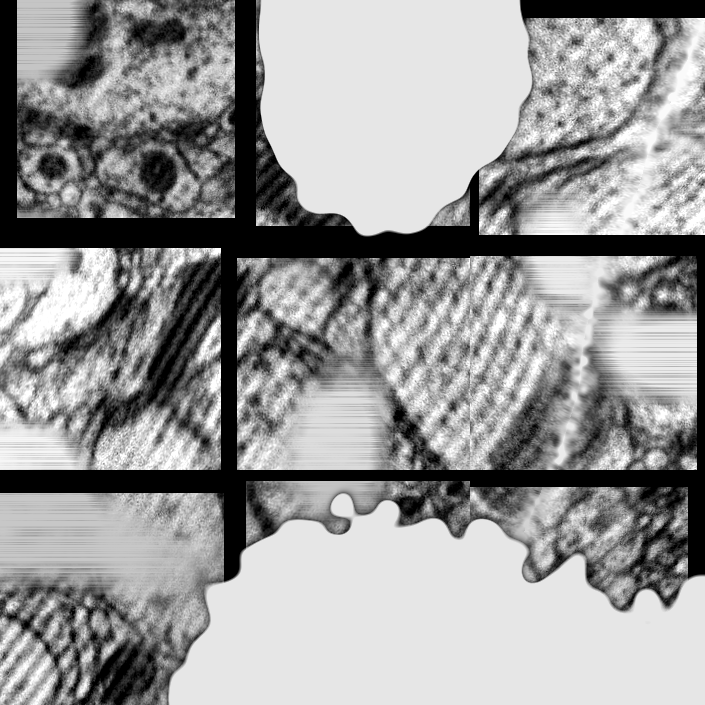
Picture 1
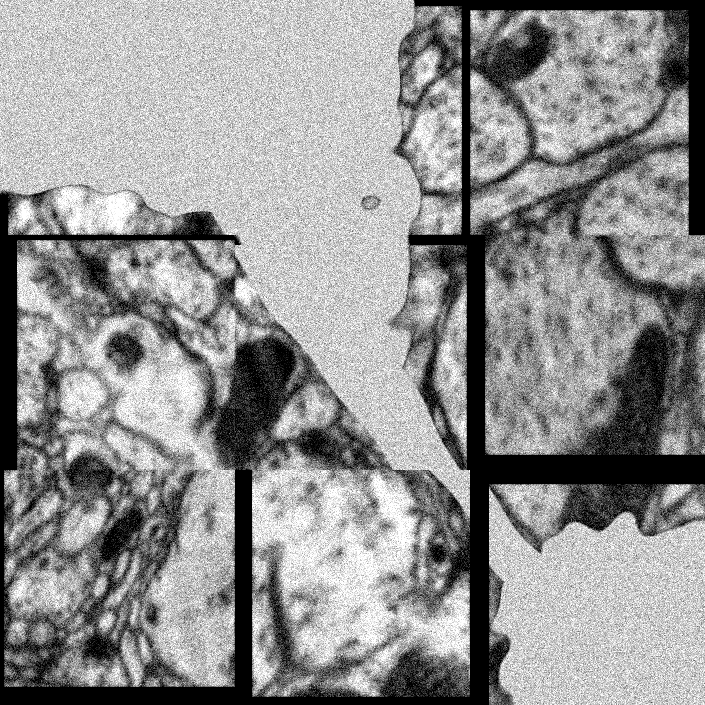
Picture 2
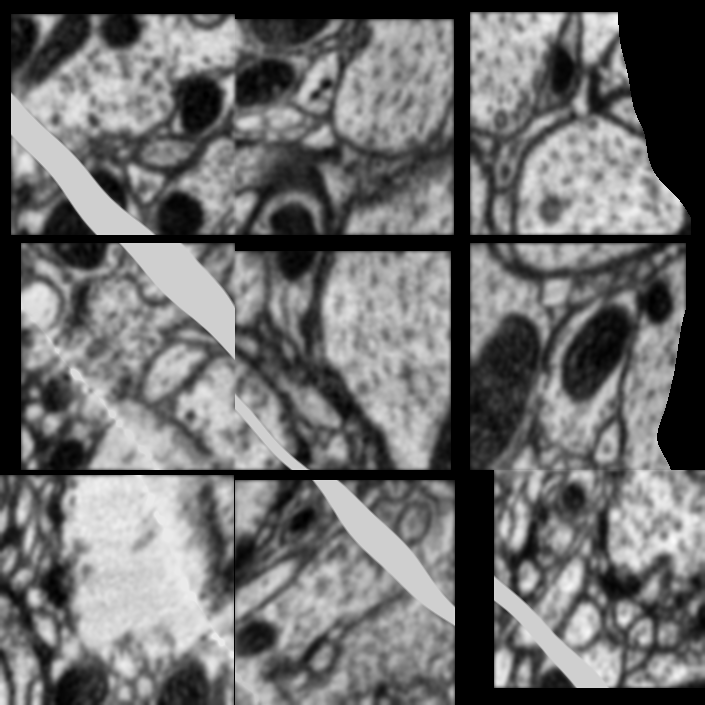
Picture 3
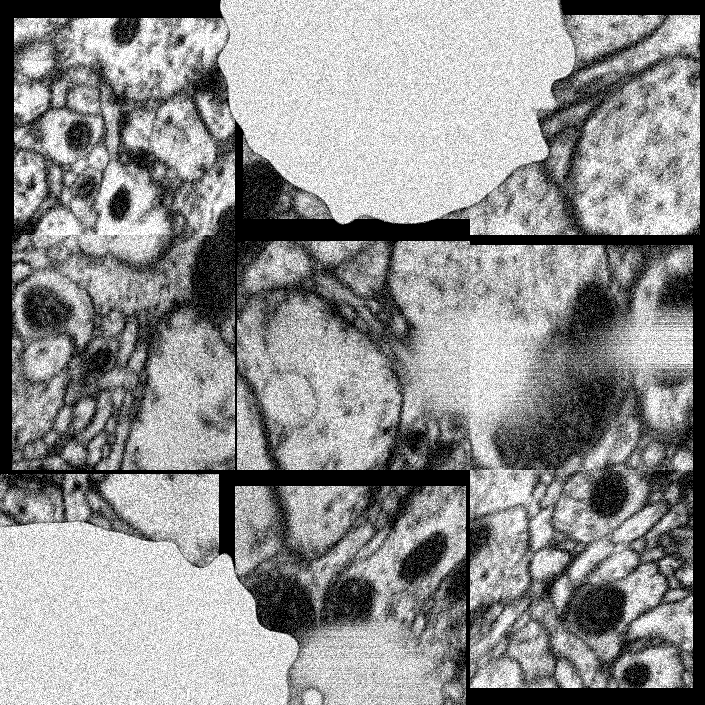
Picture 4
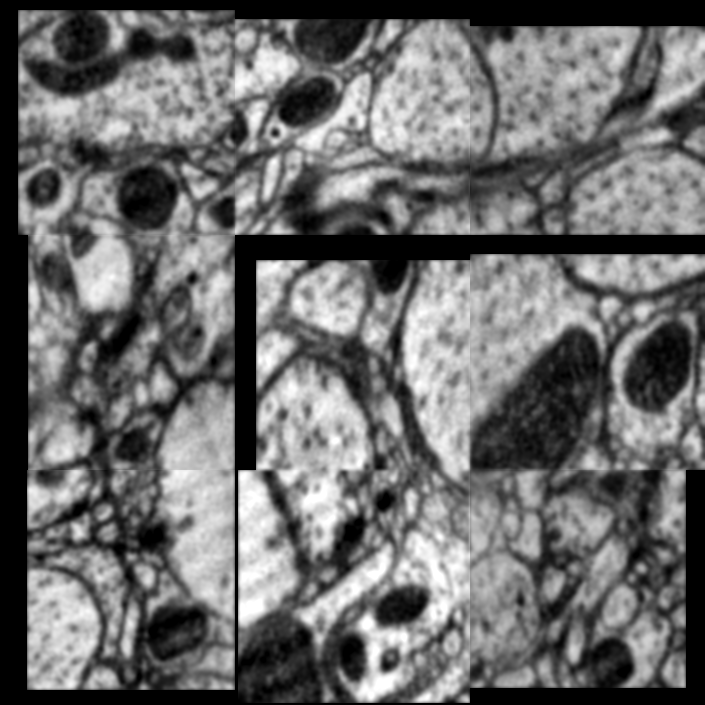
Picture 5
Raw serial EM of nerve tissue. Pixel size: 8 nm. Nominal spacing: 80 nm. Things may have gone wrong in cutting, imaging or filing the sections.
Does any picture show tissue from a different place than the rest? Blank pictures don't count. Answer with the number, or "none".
none

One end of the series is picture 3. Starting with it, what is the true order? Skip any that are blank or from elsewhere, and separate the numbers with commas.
3, 5, 1, 4, 2

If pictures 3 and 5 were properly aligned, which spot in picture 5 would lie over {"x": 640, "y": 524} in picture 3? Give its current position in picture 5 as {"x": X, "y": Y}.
{"x": 678, "y": 510}

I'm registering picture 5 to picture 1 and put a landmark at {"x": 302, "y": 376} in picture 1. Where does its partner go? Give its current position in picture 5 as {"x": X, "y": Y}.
{"x": 338, "y": 387}

